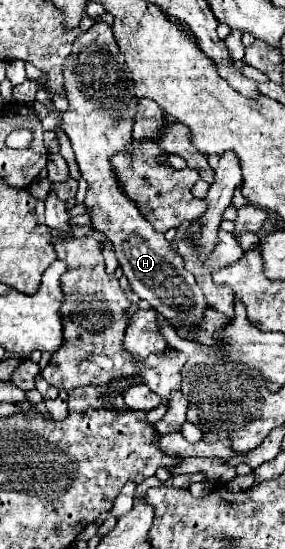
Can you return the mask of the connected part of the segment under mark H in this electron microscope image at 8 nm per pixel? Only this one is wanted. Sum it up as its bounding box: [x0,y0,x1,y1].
[62,22,206,338]

